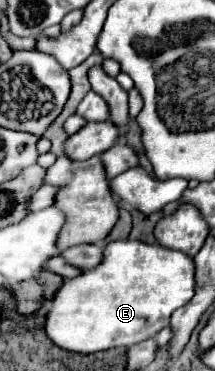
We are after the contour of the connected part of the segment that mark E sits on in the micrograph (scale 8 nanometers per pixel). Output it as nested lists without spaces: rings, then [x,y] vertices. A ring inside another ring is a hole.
[[[138,240],[108,242],[102,254],[102,262],[78,274],[76,278],[64,280],[52,298],[52,308],[46,314],[46,336],[62,350],[74,354],[94,354],[108,348],[122,348],[138,344],[146,338],[154,338],[162,328],[170,324],[170,316],[176,308],[188,304],[194,296],[194,262],[178,252],[158,244],[144,244]]]

